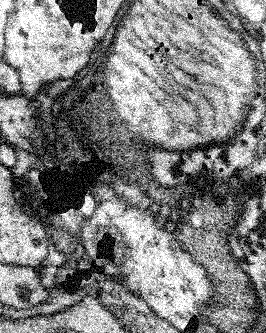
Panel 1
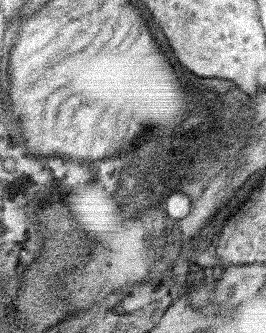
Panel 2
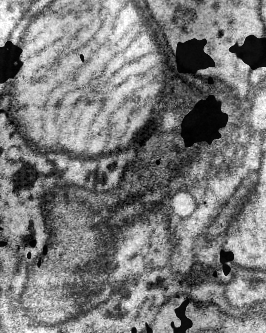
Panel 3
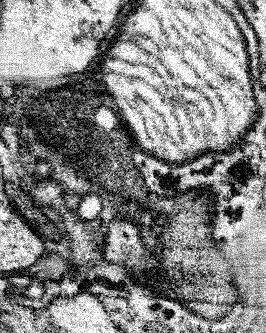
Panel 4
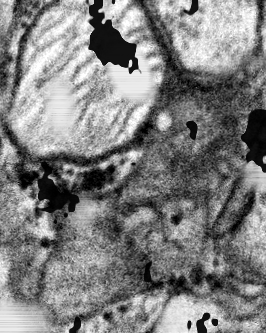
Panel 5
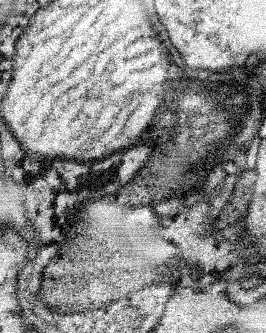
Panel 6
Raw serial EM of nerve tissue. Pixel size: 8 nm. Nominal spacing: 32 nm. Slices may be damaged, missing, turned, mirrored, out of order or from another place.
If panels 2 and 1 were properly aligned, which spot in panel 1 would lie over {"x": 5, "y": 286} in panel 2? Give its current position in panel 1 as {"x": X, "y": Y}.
{"x": 261, "y": 284}

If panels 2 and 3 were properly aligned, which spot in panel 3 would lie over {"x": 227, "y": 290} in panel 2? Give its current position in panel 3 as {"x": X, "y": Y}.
{"x": 235, "y": 295}

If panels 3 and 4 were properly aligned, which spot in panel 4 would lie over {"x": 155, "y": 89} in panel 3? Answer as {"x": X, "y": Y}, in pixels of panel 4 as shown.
{"x": 117, "y": 92}

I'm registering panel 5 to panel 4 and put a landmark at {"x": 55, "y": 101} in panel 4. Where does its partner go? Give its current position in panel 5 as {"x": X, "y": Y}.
{"x": 204, "y": 103}

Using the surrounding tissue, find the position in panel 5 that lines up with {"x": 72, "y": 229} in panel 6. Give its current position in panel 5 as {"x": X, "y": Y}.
{"x": 70, "y": 230}

